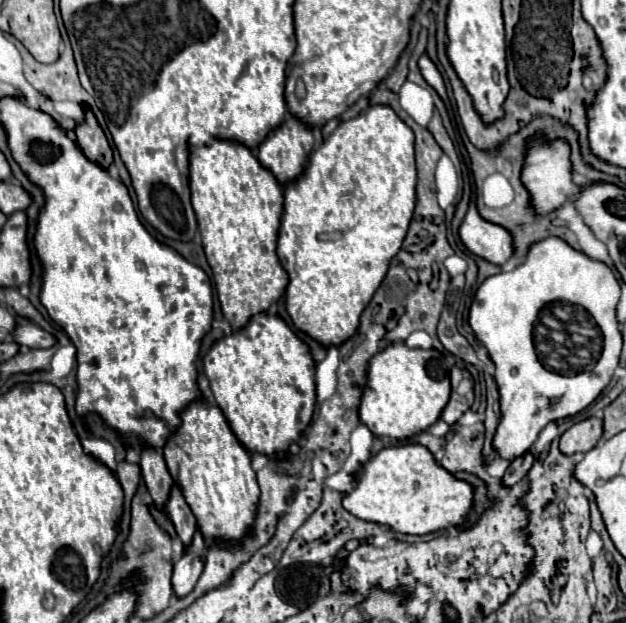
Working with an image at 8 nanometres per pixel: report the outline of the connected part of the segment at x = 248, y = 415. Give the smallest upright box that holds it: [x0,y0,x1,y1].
[202,315,316,455]

